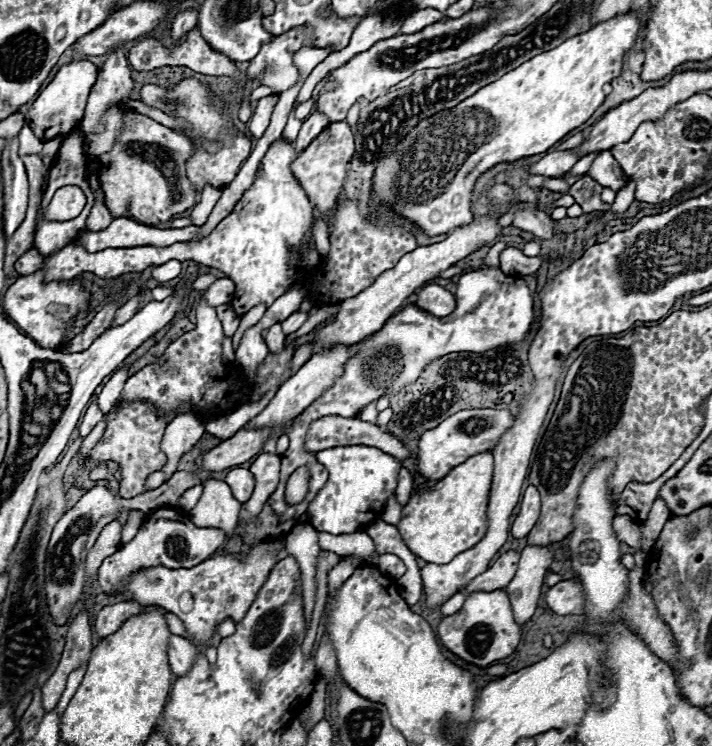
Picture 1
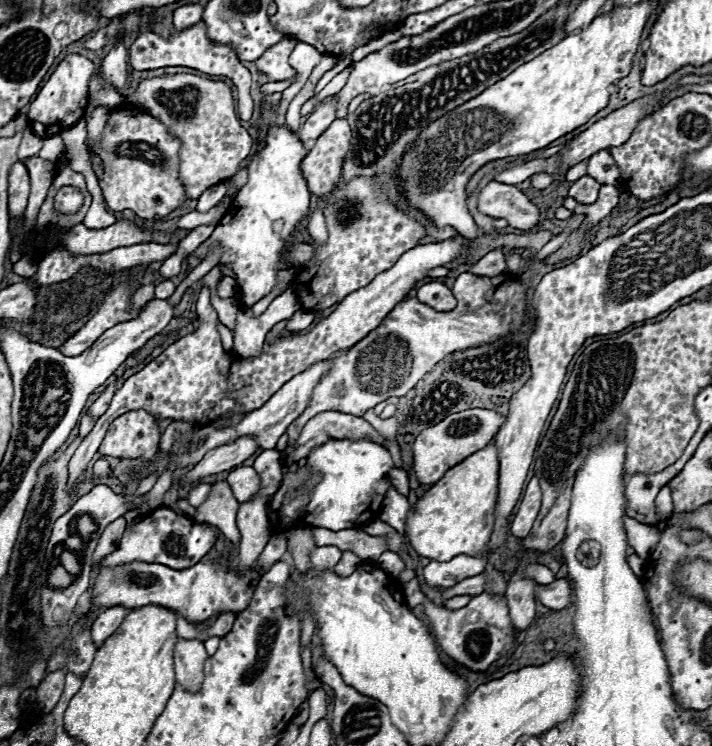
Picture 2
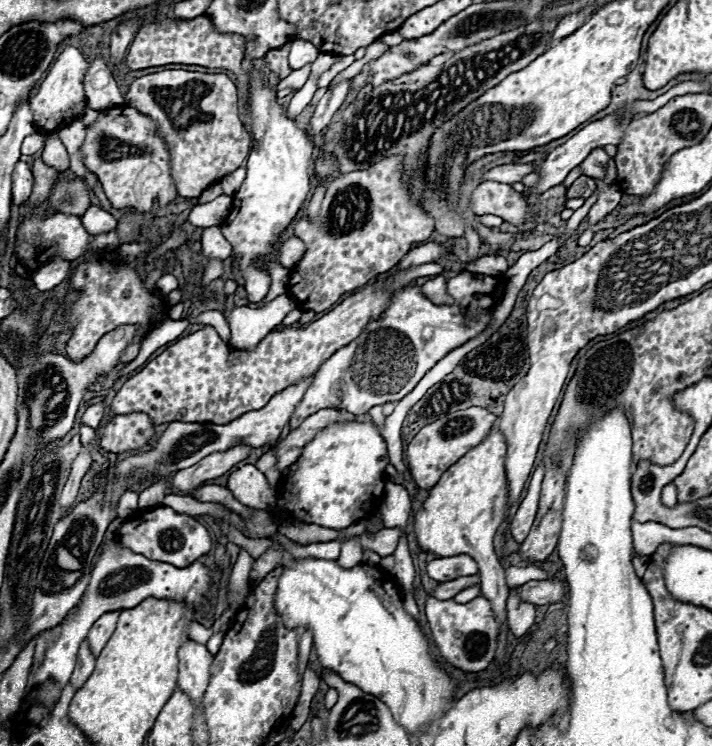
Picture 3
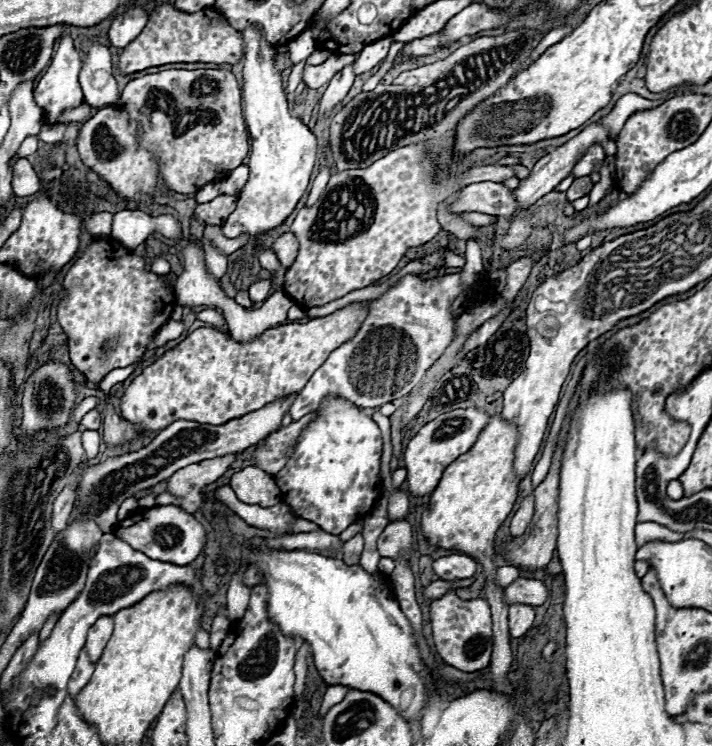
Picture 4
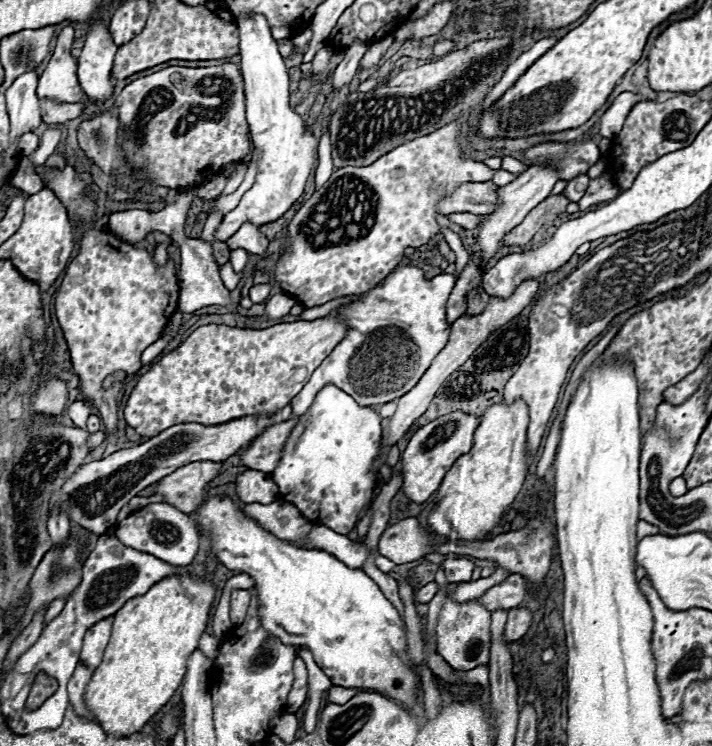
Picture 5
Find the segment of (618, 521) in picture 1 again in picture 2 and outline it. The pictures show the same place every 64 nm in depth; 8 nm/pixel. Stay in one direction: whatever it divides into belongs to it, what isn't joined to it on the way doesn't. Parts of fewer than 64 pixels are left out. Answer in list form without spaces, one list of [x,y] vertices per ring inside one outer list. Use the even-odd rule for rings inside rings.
[[[624,516],[622,520],[624,530],[626,530],[626,538],[628,538],[628,546],[634,548],[634,552],[640,558],[646,558],[658,544],[660,536],[662,536],[662,528],[650,526],[650,524],[640,524],[634,518]]]

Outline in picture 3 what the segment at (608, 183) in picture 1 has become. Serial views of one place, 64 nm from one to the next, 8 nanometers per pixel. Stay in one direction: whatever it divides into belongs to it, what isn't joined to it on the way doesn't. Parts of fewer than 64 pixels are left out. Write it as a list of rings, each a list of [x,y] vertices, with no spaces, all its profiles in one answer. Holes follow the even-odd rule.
[[[596,148],[580,166],[582,166],[582,172],[586,176],[592,176],[592,178],[604,178],[606,176],[606,166],[610,162],[610,156],[602,150],[602,148]]]

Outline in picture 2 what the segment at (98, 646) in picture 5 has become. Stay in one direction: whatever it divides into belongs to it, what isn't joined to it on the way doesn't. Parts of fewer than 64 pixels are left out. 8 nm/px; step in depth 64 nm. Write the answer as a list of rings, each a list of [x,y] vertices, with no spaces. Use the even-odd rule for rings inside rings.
[[[112,606],[112,608],[106,608],[98,614],[96,622],[92,624],[92,640],[96,646],[100,646],[108,636],[112,636],[120,622],[124,620],[124,616],[128,616],[128,612],[132,612],[132,608],[126,608],[126,606]]]

